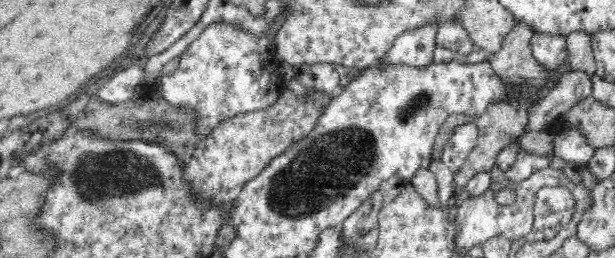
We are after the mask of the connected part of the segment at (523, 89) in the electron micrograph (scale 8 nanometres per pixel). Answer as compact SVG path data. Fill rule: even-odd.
M520 23L507 38L501 52L488 57L488 63L499 77L503 95L493 99L477 118L475 125L478 128L478 142L471 154L467 155L461 172L454 177L456 184L462 190L467 181L481 169L489 171L496 163L497 156L503 148L516 143L516 139L530 128L531 112L547 99L547 96L561 84L563 76L569 72L594 72L594 58L590 49L589 34L574 32L565 37L566 53L564 59L556 67L547 67L533 55L529 43L530 29L527 23Z

